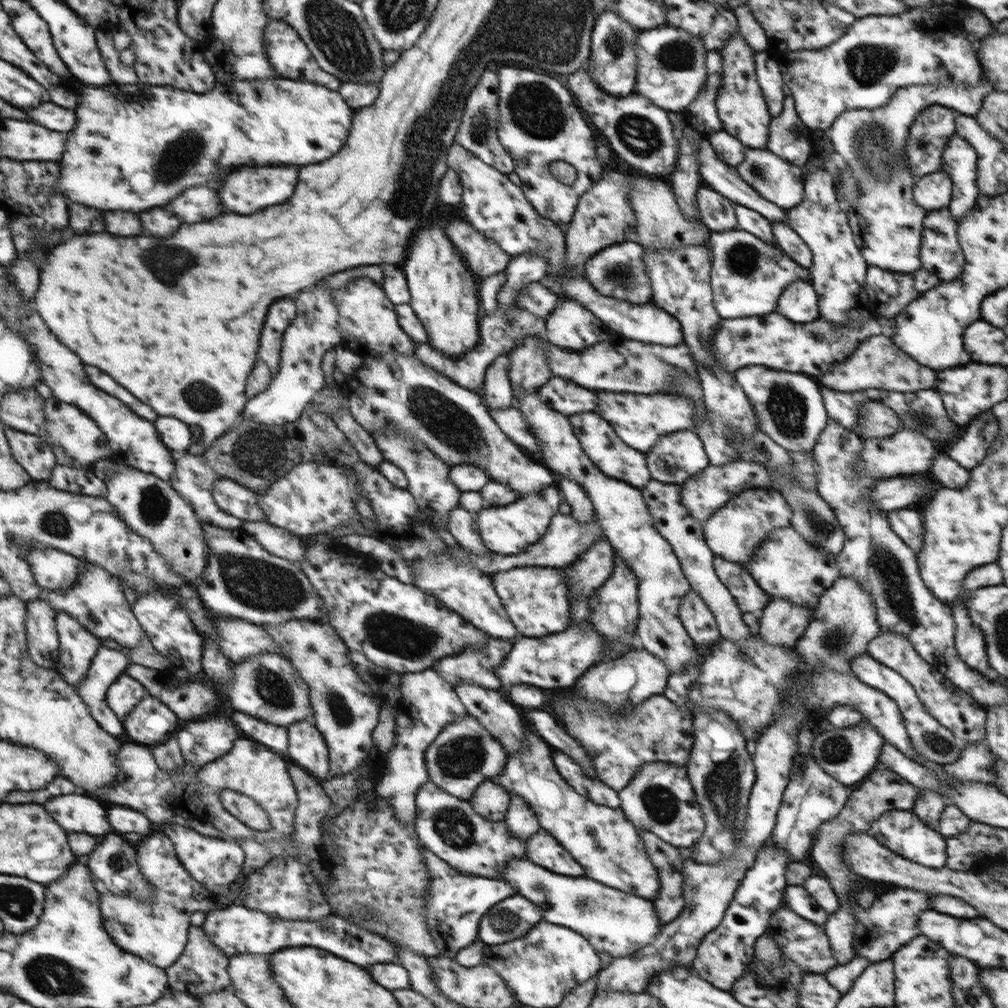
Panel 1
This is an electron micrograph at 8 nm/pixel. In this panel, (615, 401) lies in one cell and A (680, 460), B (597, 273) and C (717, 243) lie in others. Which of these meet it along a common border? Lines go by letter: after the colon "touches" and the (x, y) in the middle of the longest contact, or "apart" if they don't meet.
A: touches (666, 434)
B: apart
C: apart

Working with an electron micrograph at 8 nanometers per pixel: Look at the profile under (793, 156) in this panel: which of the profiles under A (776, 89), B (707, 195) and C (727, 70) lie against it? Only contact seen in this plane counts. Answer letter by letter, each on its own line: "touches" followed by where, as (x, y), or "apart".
A: touches (782, 106)
B: apart
C: touches (767, 132)

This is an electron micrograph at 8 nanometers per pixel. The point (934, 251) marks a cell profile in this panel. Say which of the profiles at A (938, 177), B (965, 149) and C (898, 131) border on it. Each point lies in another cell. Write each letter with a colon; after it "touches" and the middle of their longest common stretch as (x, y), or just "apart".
A: touches (936, 207)
B: touches (951, 214)
C: touches (921, 239)

